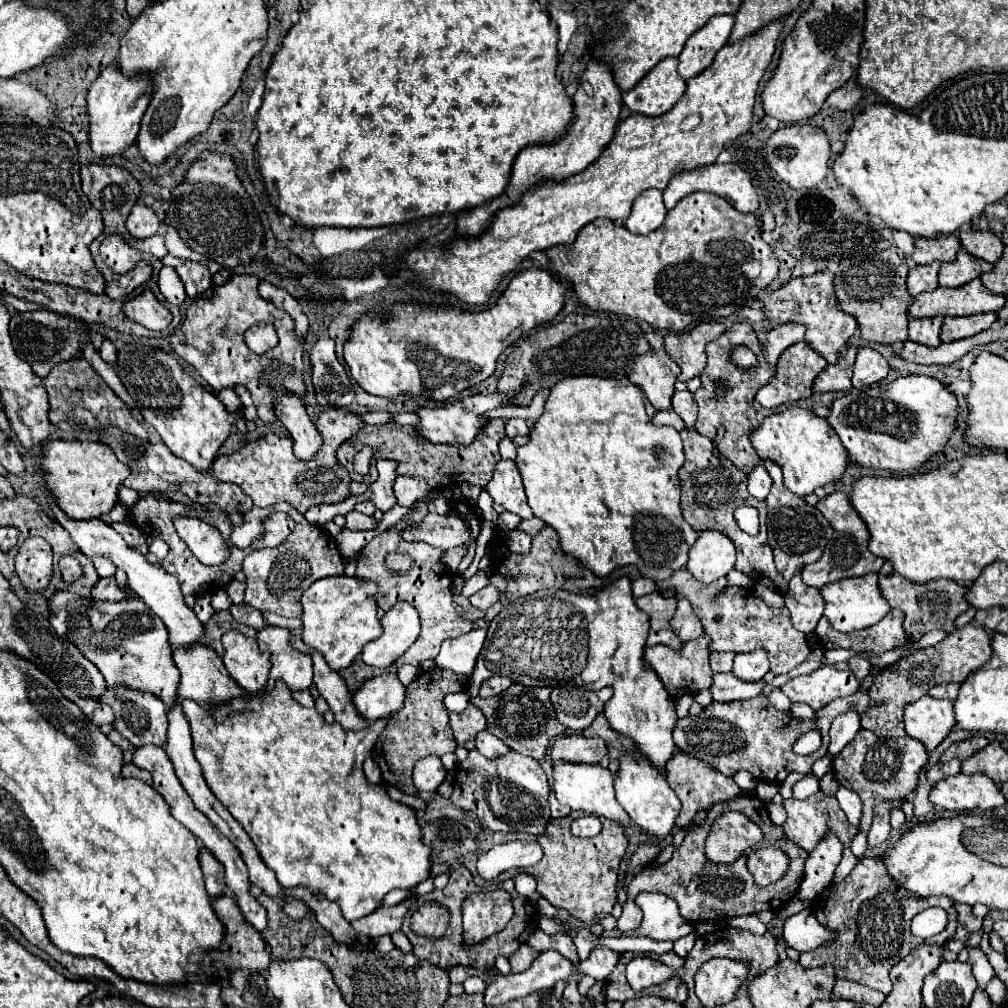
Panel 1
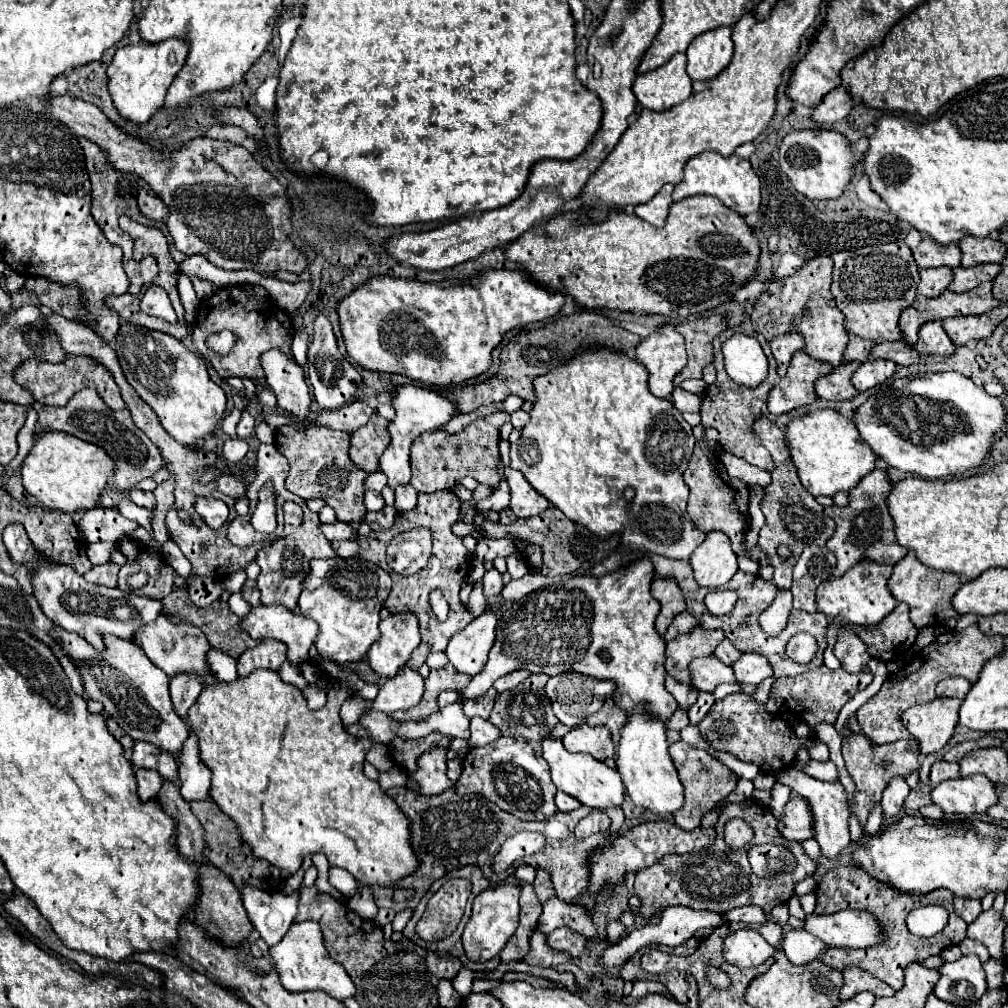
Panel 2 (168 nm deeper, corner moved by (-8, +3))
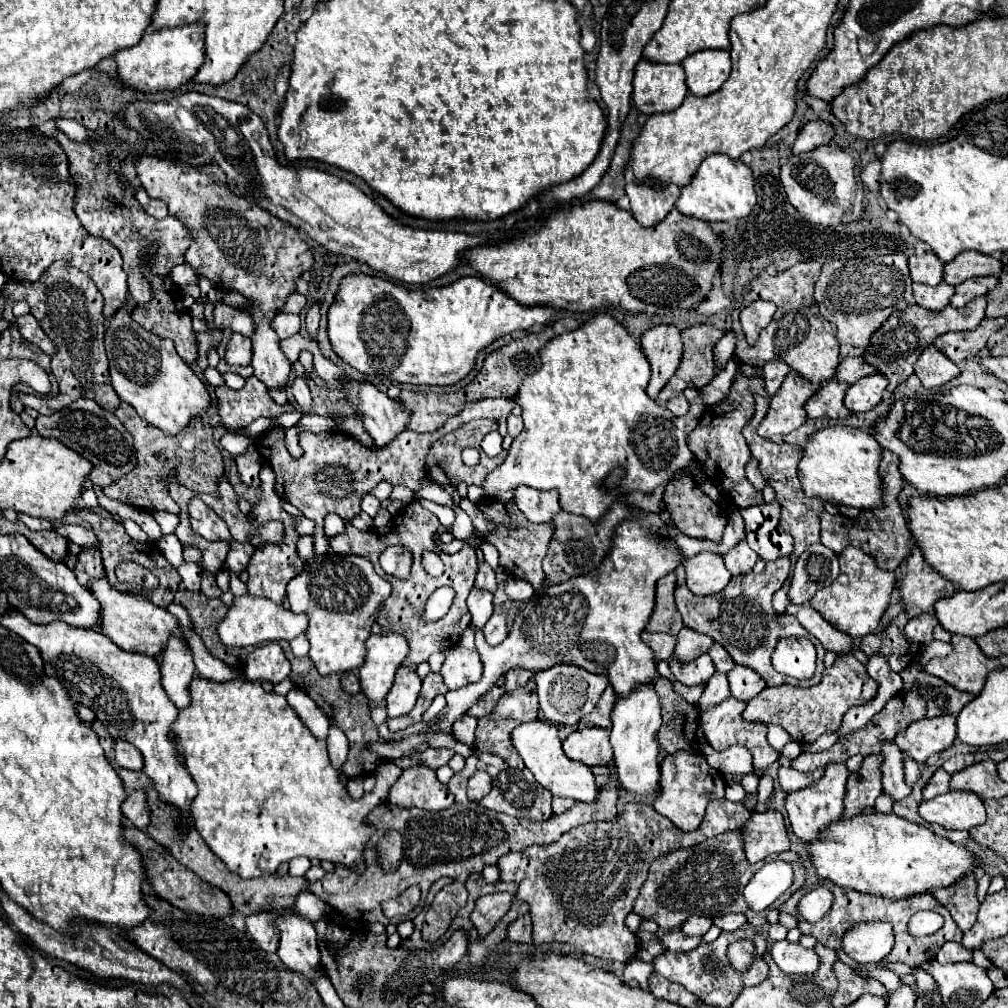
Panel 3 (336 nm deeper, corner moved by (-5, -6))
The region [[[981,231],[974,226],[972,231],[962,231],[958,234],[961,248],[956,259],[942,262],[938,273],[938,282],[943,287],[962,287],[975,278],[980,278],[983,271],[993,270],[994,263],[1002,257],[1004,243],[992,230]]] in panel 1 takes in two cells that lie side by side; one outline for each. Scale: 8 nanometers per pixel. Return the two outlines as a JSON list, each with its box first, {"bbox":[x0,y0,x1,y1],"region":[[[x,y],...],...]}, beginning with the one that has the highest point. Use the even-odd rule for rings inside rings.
[{"bbox":[958,226,1004,263],"region":[[[974,226],[972,231],[962,231],[958,234],[962,250],[975,255],[975,258],[984,259],[988,263],[998,263],[1002,257],[1004,243],[992,230],[985,228],[981,231]]]},{"bbox":[938,250,993,287],"region":[[[959,250],[956,259],[950,262],[942,262],[938,273],[938,282],[943,287],[962,287],[965,283],[975,278],[980,278],[983,271],[993,270],[993,265],[984,259],[975,258],[975,255]]]}]

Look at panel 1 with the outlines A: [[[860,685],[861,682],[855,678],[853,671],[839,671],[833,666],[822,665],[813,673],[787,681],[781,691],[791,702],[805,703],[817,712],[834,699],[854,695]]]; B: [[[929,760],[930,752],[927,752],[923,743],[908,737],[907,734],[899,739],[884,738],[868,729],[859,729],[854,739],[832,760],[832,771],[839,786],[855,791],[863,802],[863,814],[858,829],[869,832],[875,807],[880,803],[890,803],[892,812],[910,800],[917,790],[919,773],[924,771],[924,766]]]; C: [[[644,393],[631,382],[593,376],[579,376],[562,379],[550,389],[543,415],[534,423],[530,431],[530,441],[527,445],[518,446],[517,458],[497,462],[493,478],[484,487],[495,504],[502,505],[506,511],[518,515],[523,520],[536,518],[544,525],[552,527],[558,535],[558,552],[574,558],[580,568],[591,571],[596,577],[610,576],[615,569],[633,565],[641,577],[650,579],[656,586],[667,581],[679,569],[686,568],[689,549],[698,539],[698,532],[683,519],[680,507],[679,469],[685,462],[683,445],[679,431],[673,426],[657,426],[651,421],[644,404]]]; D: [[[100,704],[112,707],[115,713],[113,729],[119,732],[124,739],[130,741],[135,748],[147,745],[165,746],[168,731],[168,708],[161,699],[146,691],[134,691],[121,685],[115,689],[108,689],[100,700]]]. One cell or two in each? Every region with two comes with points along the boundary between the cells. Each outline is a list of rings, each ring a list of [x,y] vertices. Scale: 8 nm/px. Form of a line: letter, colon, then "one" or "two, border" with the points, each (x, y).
A: one
B: one
C: two, border (514, 460), (513, 462), (522, 480), (522, 487), (528, 506), (534, 517)
D: one

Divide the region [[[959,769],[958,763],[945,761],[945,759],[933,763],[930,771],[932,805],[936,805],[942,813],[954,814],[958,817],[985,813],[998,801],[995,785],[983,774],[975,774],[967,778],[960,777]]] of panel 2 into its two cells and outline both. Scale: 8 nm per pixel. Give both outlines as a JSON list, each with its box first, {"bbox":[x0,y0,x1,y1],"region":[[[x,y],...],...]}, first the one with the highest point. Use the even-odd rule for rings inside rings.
[{"bbox":[930,759,960,787],"region":[[[945,759],[934,762],[930,771],[930,786],[935,787],[943,781],[960,778],[959,769],[960,766],[956,762]]]},{"bbox":[930,774,998,817],"region":[[[983,774],[943,781],[932,787],[930,797],[942,813],[958,817],[985,813],[998,801],[995,785]]]}]

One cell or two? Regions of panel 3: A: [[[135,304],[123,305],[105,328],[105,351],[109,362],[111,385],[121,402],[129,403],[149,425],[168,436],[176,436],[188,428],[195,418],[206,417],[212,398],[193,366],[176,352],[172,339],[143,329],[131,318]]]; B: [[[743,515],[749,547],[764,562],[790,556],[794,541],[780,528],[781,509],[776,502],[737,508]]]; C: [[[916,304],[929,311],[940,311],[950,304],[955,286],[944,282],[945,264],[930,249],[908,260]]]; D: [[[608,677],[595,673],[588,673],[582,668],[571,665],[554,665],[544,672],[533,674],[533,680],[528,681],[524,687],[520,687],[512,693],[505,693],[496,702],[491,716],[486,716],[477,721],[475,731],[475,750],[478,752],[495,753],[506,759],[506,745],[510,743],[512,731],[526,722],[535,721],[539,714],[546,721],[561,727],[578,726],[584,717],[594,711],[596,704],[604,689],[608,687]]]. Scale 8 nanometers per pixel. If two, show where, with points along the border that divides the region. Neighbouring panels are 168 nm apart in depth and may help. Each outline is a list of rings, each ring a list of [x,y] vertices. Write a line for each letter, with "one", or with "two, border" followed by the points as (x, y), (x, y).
A: one
B: one
C: two, border (943, 281), (935, 285), (913, 282)
D: two, border (533, 679), (536, 685), (535, 693), (538, 709), (541, 713)

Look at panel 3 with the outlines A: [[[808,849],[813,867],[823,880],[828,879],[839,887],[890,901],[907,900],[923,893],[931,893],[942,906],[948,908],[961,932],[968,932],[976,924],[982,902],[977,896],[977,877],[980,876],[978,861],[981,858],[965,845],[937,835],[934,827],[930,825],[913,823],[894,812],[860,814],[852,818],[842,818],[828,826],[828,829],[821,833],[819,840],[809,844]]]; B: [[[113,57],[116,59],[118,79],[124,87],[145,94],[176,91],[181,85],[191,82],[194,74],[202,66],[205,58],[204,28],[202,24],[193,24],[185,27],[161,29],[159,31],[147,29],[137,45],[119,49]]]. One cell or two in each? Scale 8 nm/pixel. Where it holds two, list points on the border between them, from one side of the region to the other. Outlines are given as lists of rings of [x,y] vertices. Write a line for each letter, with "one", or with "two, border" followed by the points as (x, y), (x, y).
A: two, border (976, 877), (968, 875), (960, 883), (952, 887), (936, 889), (932, 893)
B: one

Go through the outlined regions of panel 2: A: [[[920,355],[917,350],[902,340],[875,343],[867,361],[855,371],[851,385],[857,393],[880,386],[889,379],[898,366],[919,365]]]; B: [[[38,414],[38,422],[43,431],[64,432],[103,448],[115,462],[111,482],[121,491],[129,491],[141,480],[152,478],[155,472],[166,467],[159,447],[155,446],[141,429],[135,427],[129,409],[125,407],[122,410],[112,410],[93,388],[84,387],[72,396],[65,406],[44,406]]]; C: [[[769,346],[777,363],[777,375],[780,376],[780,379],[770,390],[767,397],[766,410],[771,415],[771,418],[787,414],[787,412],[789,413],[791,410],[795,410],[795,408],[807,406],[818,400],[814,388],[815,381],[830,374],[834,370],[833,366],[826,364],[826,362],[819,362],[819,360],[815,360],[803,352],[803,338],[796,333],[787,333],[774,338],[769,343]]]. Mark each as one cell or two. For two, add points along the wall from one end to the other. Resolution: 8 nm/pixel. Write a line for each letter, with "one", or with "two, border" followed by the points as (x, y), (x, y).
A: two, border (868, 359), (889, 359), (899, 365)
B: one
C: two, border (801, 351), (797, 351), (791, 357), (786, 373), (781, 379)

